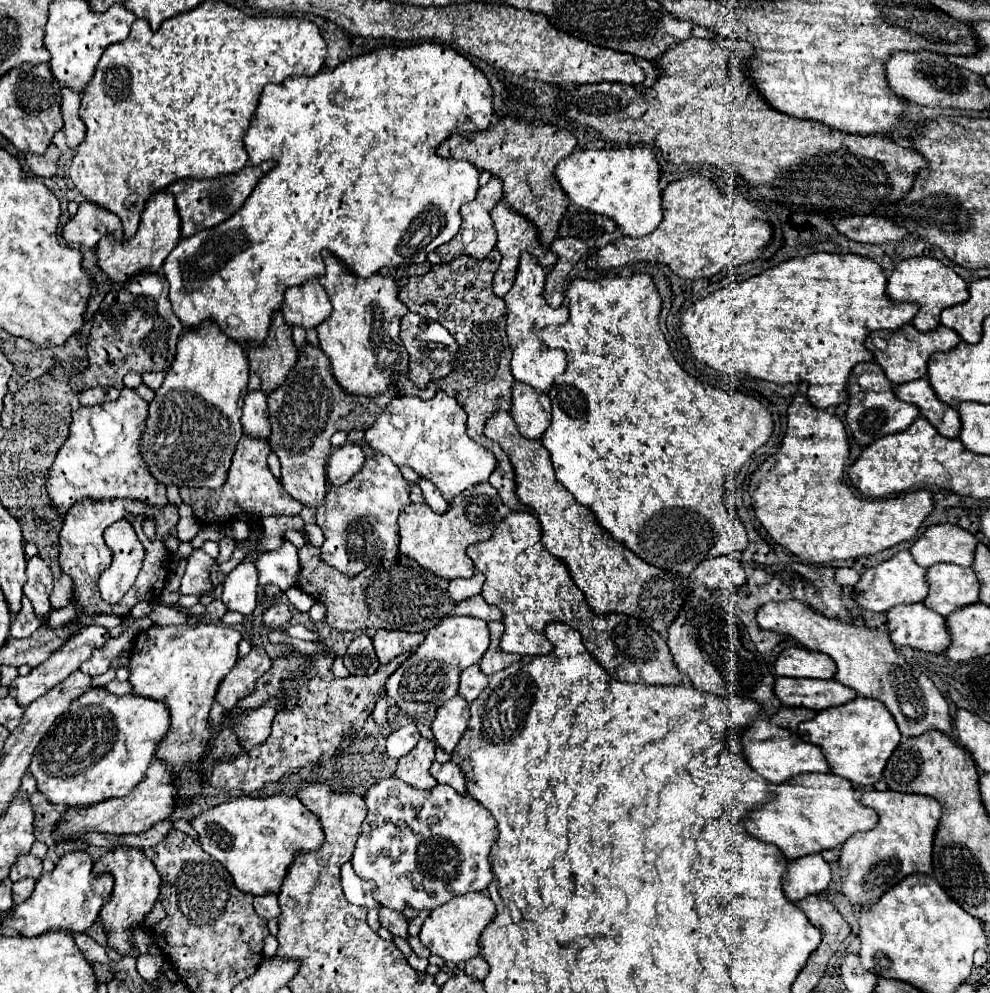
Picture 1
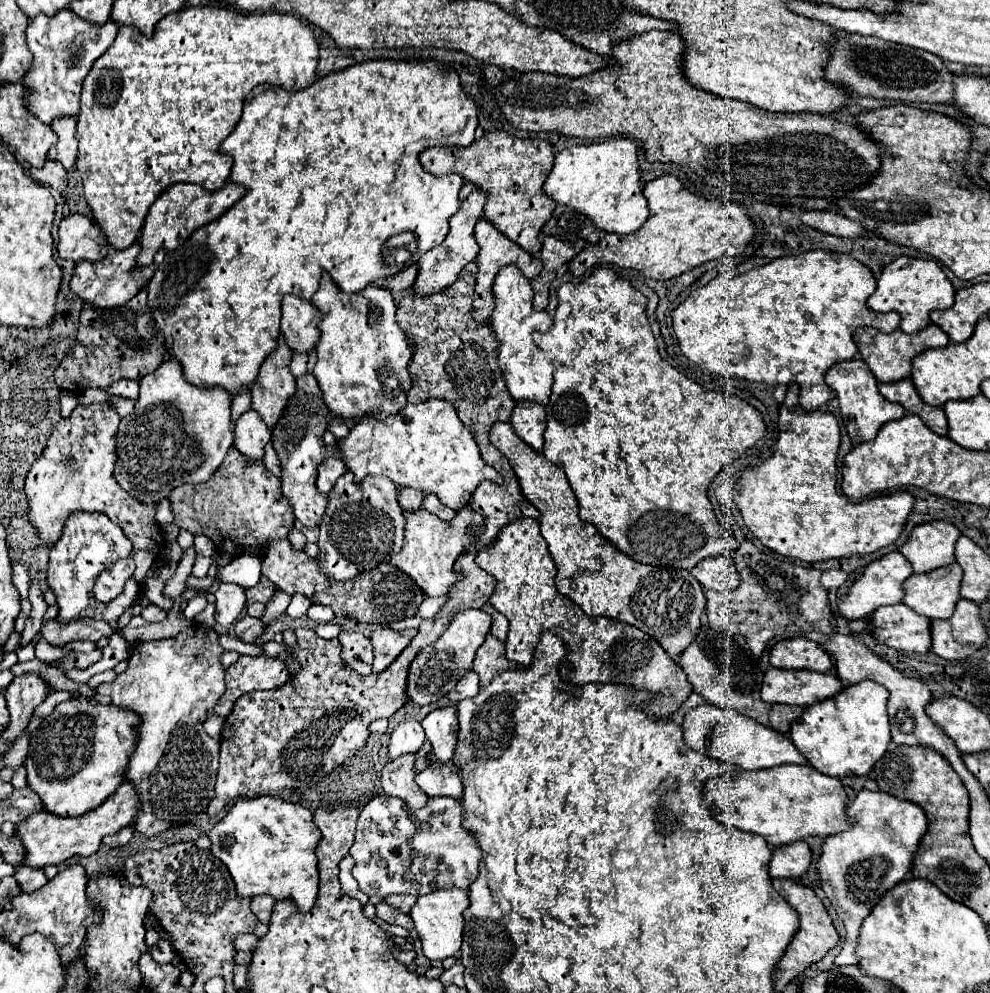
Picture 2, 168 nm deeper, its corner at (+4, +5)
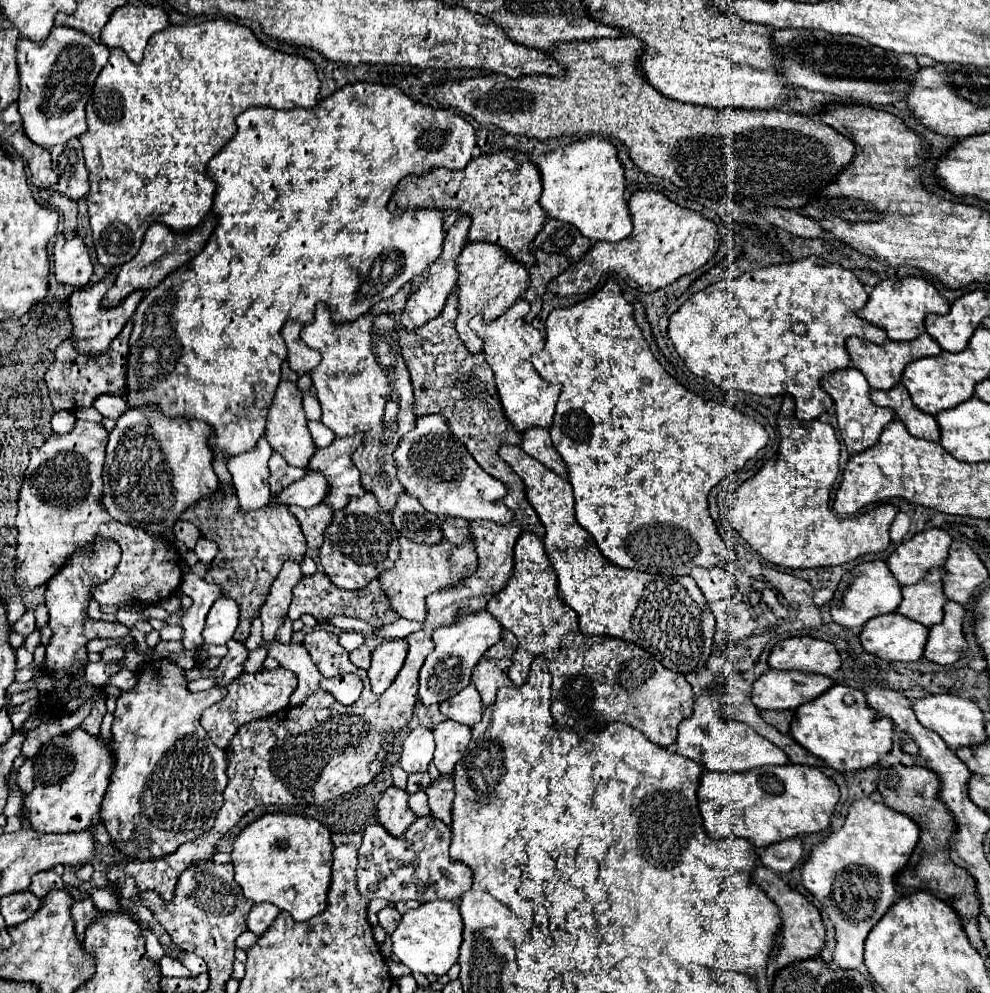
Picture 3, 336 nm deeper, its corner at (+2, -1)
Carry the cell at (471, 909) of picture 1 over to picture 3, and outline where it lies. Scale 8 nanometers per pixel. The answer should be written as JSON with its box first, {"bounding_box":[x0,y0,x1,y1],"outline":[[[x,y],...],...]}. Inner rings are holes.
{"bounding_box":[391,901,463,975],"outline":[[[433,901],[407,911],[391,935],[393,953],[397,959],[415,973],[425,975],[445,975],[451,965],[457,963],[459,947],[463,941],[463,919],[459,915],[459,905],[453,901]]]}

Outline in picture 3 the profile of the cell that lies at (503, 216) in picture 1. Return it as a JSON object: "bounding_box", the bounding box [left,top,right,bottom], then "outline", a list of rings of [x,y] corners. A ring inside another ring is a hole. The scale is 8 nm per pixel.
{"bounding_box":[455,243,529,355],"outline":[[[467,243],[461,251],[461,255],[455,261],[457,265],[457,305],[459,305],[459,315],[455,319],[455,329],[457,335],[461,335],[461,341],[473,355],[481,353],[483,341],[469,329],[469,321],[475,315],[481,315],[487,323],[501,317],[509,305],[513,305],[519,295],[527,289],[529,285],[529,273],[523,265],[513,261],[501,247],[491,245],[491,243]]]}

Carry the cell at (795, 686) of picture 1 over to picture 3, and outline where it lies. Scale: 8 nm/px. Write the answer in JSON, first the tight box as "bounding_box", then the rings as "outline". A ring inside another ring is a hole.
{"bounding_box":[751,669,833,709],"outline":[[[769,669],[751,685],[751,701],[757,709],[797,709],[813,701],[833,685],[827,675]]]}

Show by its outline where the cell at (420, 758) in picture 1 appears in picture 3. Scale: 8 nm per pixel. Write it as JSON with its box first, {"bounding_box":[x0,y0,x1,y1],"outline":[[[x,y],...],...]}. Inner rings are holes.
{"bounding_box":[377,787,415,837],"outline":[[[391,787],[383,793],[377,805],[377,815],[379,815],[377,821],[393,837],[405,835],[405,829],[409,829],[409,825],[415,821],[415,813],[409,809],[407,797],[409,797],[407,791]]]}

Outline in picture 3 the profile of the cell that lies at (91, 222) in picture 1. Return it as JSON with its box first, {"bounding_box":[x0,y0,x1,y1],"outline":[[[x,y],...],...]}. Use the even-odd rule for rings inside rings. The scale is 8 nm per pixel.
{"bounding_box":[53,237,93,289],"outline":[[[57,237],[53,249],[53,275],[63,285],[73,285],[81,289],[89,283],[93,275],[93,265],[89,261],[89,249],[85,247],[81,237],[65,239]]]}

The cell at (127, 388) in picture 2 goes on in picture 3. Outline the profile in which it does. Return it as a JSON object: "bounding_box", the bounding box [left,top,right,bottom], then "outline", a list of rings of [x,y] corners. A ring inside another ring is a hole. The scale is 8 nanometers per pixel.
{"bounding_box":[93,395,127,419],"outline":[[[101,395],[93,407],[103,415],[103,417],[109,417],[109,419],[117,419],[121,417],[125,411],[127,411],[127,403],[121,399],[121,397],[113,397],[113,395]]]}

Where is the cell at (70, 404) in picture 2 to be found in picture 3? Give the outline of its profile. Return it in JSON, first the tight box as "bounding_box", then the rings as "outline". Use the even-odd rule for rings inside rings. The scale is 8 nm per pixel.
{"bounding_box":[51,411,75,433],"outline":[[[59,411],[53,415],[53,421],[51,421],[53,433],[69,433],[69,429],[73,429],[73,425],[75,425],[73,411]]]}

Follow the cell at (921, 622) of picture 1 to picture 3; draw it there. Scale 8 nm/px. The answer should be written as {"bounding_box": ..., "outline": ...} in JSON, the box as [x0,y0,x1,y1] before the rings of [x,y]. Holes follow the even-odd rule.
{"bounding_box":[859,613,927,661],"outline":[[[887,613],[871,619],[859,639],[867,653],[885,661],[917,661],[923,657],[927,643],[927,627],[903,617]]]}

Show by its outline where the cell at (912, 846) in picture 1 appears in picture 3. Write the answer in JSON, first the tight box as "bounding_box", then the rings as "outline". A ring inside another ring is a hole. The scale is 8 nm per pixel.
{"bounding_box":[801,797,919,971],"outline":[[[869,797],[855,801],[849,811],[845,825],[837,831],[833,831],[829,837],[819,841],[811,847],[809,859],[801,867],[801,881],[803,887],[821,903],[821,907],[827,911],[833,927],[835,927],[835,951],[833,951],[833,963],[841,969],[857,969],[863,971],[863,943],[869,931],[875,927],[875,923],[887,913],[887,909],[895,903],[895,877],[909,861],[915,845],[919,841],[919,827],[913,825],[913,821],[897,813],[883,803],[875,803]]]}

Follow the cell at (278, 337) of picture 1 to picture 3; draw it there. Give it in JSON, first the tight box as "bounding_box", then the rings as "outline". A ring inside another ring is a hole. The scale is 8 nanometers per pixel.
{"bounding_box":[265,361,315,469],"outline":[[[287,361],[283,363],[283,371],[281,371],[281,383],[277,387],[273,405],[269,409],[269,419],[267,419],[267,435],[265,439],[269,441],[269,445],[273,447],[275,453],[279,453],[291,467],[301,467],[305,469],[309,465],[309,459],[315,453],[315,443],[309,435],[307,429],[307,419],[305,419],[305,411],[303,411],[303,395],[297,391],[295,381],[297,381],[297,373],[289,369]]]}

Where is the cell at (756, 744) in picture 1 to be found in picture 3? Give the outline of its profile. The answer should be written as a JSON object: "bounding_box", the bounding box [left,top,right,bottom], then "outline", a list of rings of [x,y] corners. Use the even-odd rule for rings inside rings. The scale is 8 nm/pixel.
{"bounding_box":[677,693,787,771],"outline":[[[703,693],[695,699],[693,713],[679,723],[677,753],[701,763],[709,771],[749,771],[763,765],[785,765],[787,755],[765,737],[757,735],[749,725],[723,718],[727,704],[723,695]]]}

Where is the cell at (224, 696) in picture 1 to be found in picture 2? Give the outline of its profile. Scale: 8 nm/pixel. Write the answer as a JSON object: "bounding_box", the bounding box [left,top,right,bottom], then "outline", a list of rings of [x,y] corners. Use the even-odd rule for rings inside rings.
{"bounding_box":[213,655,287,717],"outline":[[[267,655],[239,657],[225,671],[227,689],[219,699],[219,707],[213,711],[221,717],[227,717],[243,693],[251,693],[257,689],[275,689],[287,681],[287,669],[281,659],[273,659]]]}

